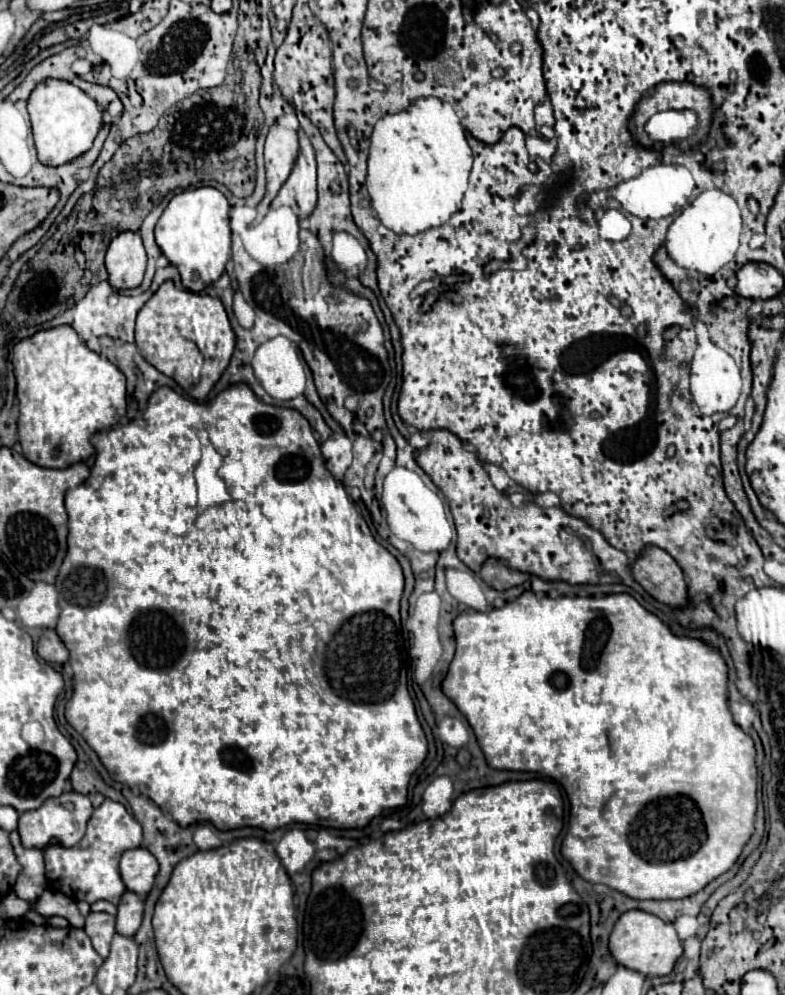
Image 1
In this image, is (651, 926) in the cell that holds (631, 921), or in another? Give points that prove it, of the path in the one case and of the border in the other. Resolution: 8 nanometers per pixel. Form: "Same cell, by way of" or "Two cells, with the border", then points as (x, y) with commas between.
Same cell, by way of (641, 919)

